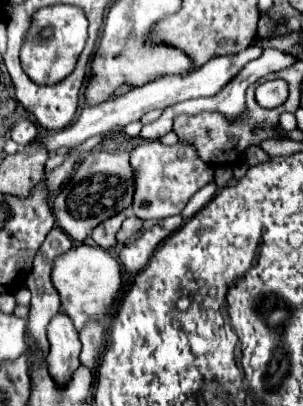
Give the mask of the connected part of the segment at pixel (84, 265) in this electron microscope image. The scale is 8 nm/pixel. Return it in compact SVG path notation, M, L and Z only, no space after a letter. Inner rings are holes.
M76 244L54 260L50 278L60 294L62 310L72 318L74 326L82 330L90 318L100 318L100 314L104 314L112 304L112 298L120 288L120 264L100 246Z

